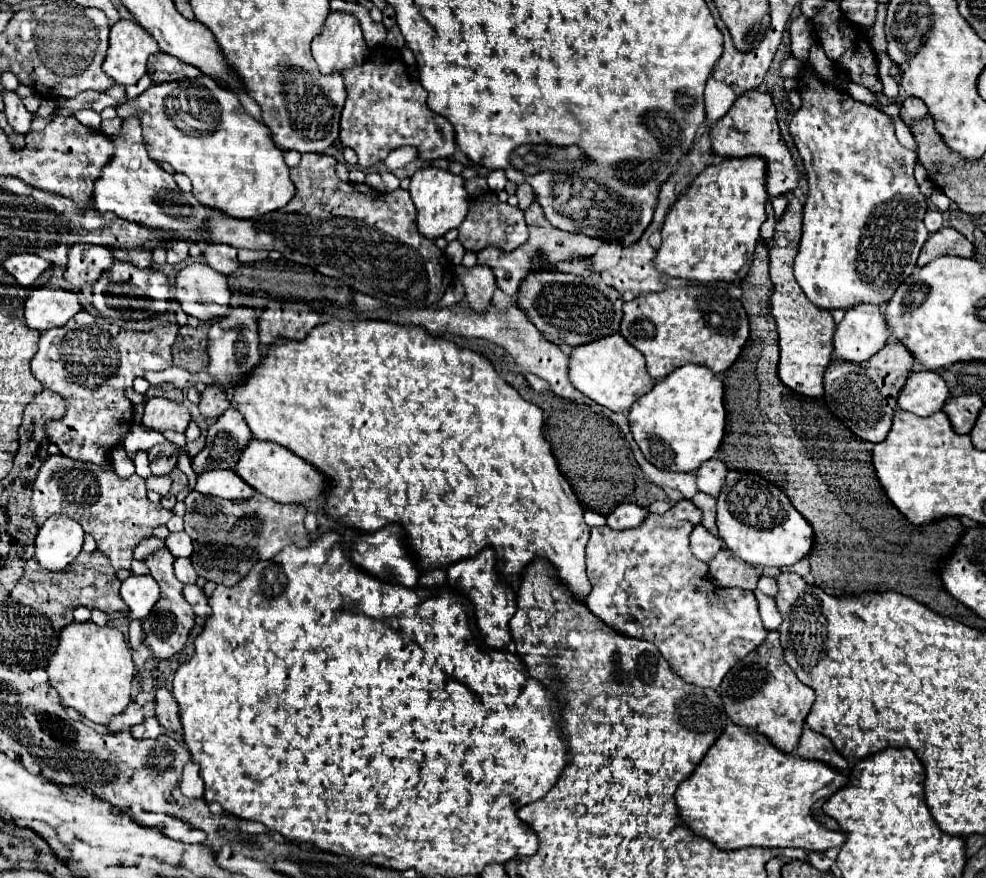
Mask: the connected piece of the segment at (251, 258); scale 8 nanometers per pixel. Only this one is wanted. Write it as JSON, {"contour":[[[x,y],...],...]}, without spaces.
{"contour":[[[239,250],[239,262],[241,264],[251,264],[251,262],[261,262],[267,260],[265,250]]]}

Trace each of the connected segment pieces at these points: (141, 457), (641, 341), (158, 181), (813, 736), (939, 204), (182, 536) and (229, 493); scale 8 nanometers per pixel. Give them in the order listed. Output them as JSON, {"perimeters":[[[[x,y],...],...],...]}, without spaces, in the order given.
{"perimeters":[[[[139,450],[137,456],[133,456],[133,464],[135,464],[137,474],[139,474],[141,478],[149,478],[149,476],[151,476],[149,460],[147,460],[147,452],[145,452],[145,450]]],[[[669,288],[625,302],[621,334],[645,356],[649,376],[661,380],[685,364],[701,364],[713,372],[725,372],[749,338],[749,320],[739,300],[701,296],[687,288]]],[[[123,124],[123,132],[121,136],[117,138],[111,138],[111,142],[115,144],[115,156],[113,160],[103,168],[103,178],[99,178],[95,182],[95,194],[93,194],[93,200],[95,200],[95,208],[99,212],[113,212],[117,214],[119,218],[123,220],[129,220],[129,222],[135,222],[139,226],[145,226],[145,228],[151,228],[151,230],[163,230],[167,234],[171,234],[169,238],[173,240],[185,240],[185,242],[211,242],[209,236],[207,236],[207,216],[209,216],[209,210],[205,206],[201,206],[193,194],[187,194],[187,192],[181,192],[179,186],[175,184],[173,176],[167,174],[163,168],[159,168],[149,156],[147,156],[147,150],[141,142],[141,134],[137,134],[139,128],[127,128]]],[[[805,728],[799,748],[797,748],[797,756],[807,758],[807,760],[819,760],[829,764],[831,768],[835,768],[837,772],[847,772],[849,764],[847,760],[833,748],[831,740],[827,740],[825,736],[819,736],[817,732]]],[[[935,189],[930,197],[931,202],[937,207],[940,212],[945,212],[950,209],[951,201],[941,190]]],[[[185,532],[169,534],[165,538],[165,546],[175,558],[189,558],[191,552],[193,552],[193,542],[191,542],[191,538]]],[[[207,470],[197,476],[197,492],[225,500],[249,500],[255,490],[245,484],[233,470]]]]}

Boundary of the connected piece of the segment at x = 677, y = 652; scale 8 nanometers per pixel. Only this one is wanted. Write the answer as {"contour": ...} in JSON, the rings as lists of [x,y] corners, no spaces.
{"contour":[[[679,500],[665,514],[649,514],[639,528],[591,528],[585,560],[593,590],[587,598],[587,608],[615,632],[653,642],[683,682],[699,688],[719,688],[725,674],[765,640],[767,630],[763,628],[753,592],[743,588],[717,588],[709,580],[707,564],[691,554],[689,534],[699,522],[701,510],[691,500]]]}

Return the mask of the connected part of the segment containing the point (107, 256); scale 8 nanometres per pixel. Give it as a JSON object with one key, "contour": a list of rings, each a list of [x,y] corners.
{"contour":[[[75,244],[67,258],[69,262],[65,266],[63,278],[73,284],[75,290],[85,284],[95,284],[95,280],[99,280],[99,276],[111,268],[113,262],[111,250],[95,244]]]}

